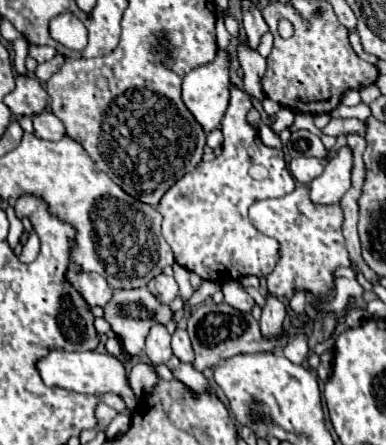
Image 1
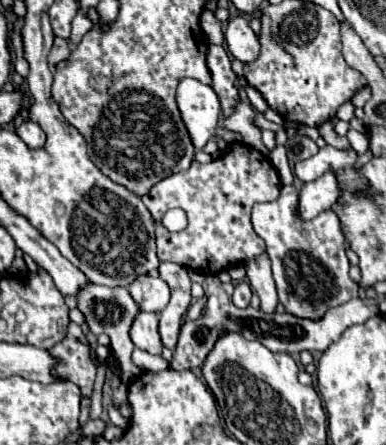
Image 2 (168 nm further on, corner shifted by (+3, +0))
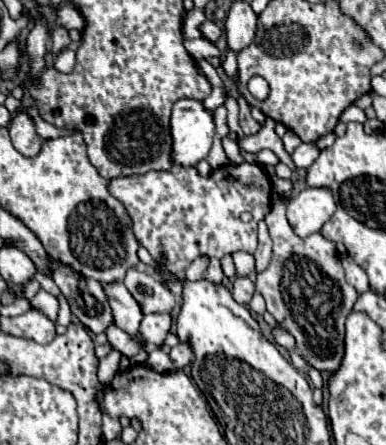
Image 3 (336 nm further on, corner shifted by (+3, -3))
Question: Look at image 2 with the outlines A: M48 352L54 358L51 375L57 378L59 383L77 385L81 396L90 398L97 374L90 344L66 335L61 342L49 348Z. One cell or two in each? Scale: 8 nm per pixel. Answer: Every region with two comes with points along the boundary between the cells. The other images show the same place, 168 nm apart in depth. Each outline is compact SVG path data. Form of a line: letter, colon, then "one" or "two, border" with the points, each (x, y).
A: one

